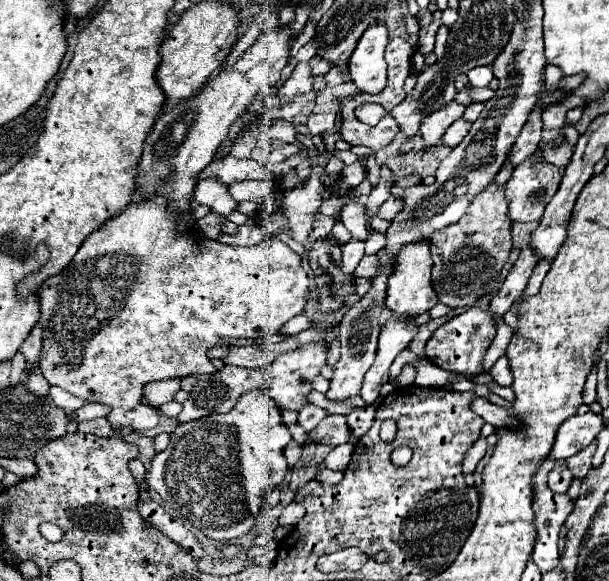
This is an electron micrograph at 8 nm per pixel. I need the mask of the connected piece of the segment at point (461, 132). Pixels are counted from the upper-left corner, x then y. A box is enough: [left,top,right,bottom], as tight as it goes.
[443,118,471,148]

